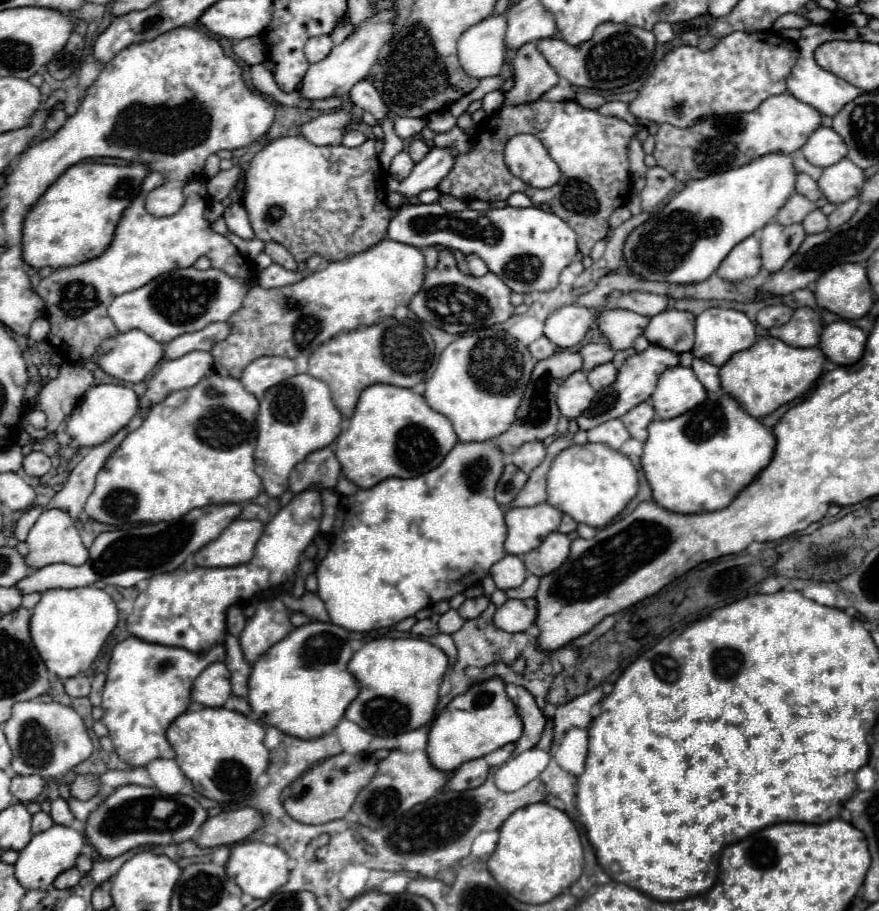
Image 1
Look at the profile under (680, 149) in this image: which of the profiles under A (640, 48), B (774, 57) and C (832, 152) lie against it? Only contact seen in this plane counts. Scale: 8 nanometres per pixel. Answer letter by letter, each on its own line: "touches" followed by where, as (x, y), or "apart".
A: apart
B: touches (721, 114)
C: touches (808, 137)

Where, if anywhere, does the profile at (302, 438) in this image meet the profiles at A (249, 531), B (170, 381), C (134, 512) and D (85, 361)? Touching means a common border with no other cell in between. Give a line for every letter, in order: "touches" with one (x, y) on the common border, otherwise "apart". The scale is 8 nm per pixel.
A: apart
B: apart
C: touches (254, 448)
D: apart

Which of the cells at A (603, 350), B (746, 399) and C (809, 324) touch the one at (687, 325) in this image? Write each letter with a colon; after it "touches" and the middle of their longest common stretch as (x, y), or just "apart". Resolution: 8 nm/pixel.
A: apart
B: apart
C: apart

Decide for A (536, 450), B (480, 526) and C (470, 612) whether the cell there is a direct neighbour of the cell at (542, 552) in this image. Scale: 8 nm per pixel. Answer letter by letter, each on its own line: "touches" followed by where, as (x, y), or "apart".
A: apart
B: apart
C: apart

